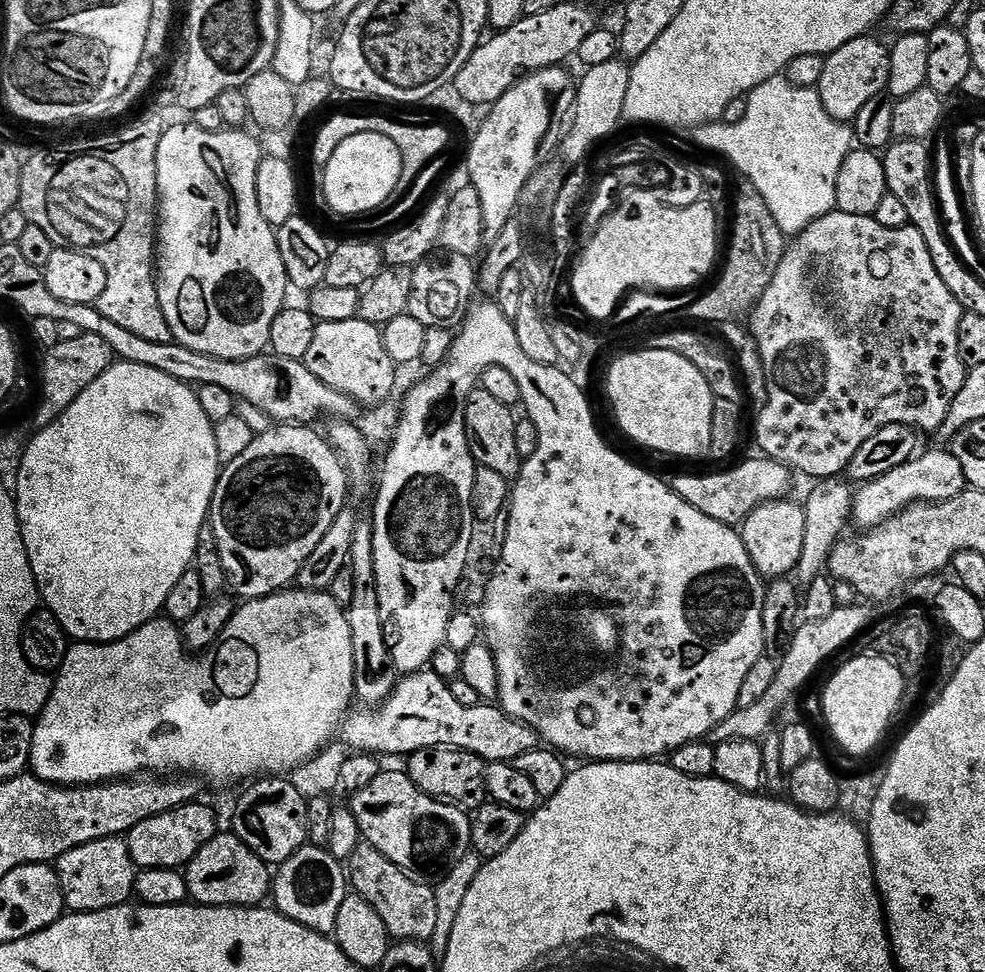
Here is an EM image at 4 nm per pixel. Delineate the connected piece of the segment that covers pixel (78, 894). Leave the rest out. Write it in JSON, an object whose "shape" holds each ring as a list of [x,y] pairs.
{"shape":[[[111,836],[94,842],[86,842],[55,861],[56,877],[64,895],[64,907],[69,913],[101,912],[117,908],[133,899],[132,887],[138,871],[127,843]]]}

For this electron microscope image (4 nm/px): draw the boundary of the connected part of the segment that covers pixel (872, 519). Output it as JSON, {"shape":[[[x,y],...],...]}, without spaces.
{"shape":[[[932,448],[921,460],[914,458],[892,468],[890,472],[880,475],[878,479],[865,481],[862,485],[859,485],[851,500],[851,525],[854,524],[857,531],[868,531],[884,524],[890,517],[902,512],[911,503],[940,503],[952,500],[954,497],[959,496],[962,491],[963,477],[961,472],[961,464],[949,449],[946,451],[940,448]]]}

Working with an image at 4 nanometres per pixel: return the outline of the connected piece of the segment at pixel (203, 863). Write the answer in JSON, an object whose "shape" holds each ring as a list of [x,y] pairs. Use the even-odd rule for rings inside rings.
{"shape":[[[217,834],[186,865],[184,880],[188,884],[189,897],[197,904],[209,904],[219,908],[250,908],[263,905],[267,896],[269,899],[268,872],[269,865],[254,855],[239,836]]]}

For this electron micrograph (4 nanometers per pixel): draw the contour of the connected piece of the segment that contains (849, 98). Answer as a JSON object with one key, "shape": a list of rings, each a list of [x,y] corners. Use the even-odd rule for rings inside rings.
{"shape":[[[869,34],[854,38],[824,60],[818,91],[822,106],[836,120],[855,121],[858,110],[862,110],[866,102],[877,99],[887,89],[890,78],[890,48],[887,43],[883,44],[874,37],[875,35]]]}

